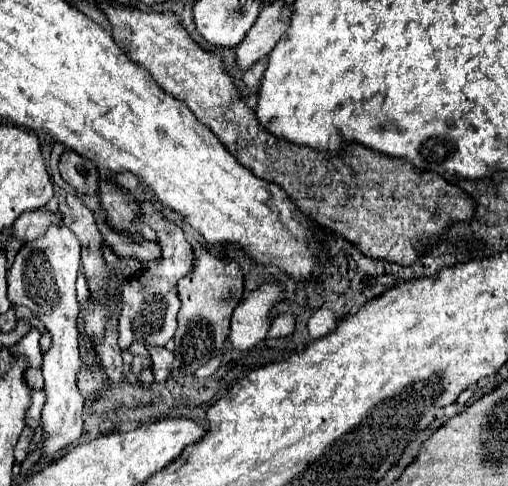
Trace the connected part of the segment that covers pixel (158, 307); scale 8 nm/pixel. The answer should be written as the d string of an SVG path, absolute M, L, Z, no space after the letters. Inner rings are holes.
M141 203L143 221L157 233L157 243L161 247L161 257L143 263L143 271L137 277L131 277L121 287L123 309L119 315L119 349L129 349L131 343L139 341L143 345L165 347L177 329L177 281L185 277L193 267L193 249L185 239L185 233L175 223L167 221L161 211L157 211L151 203Z

